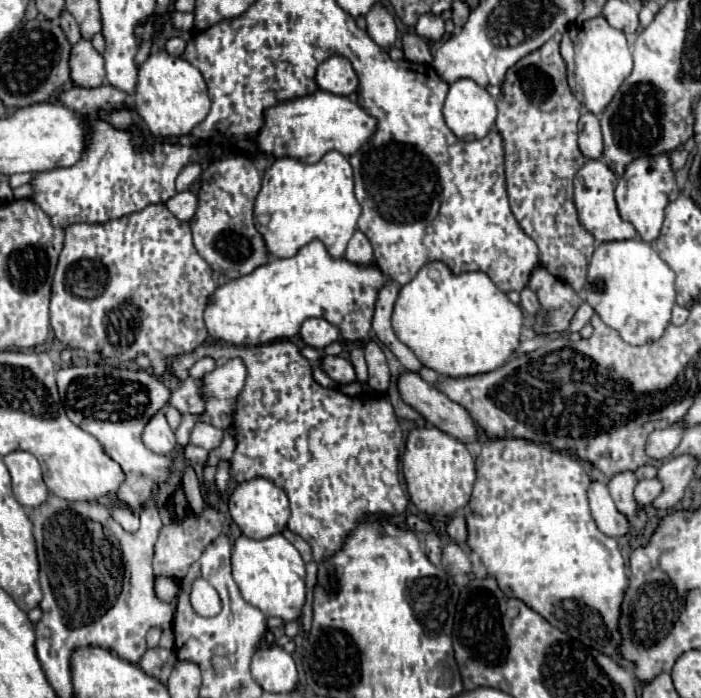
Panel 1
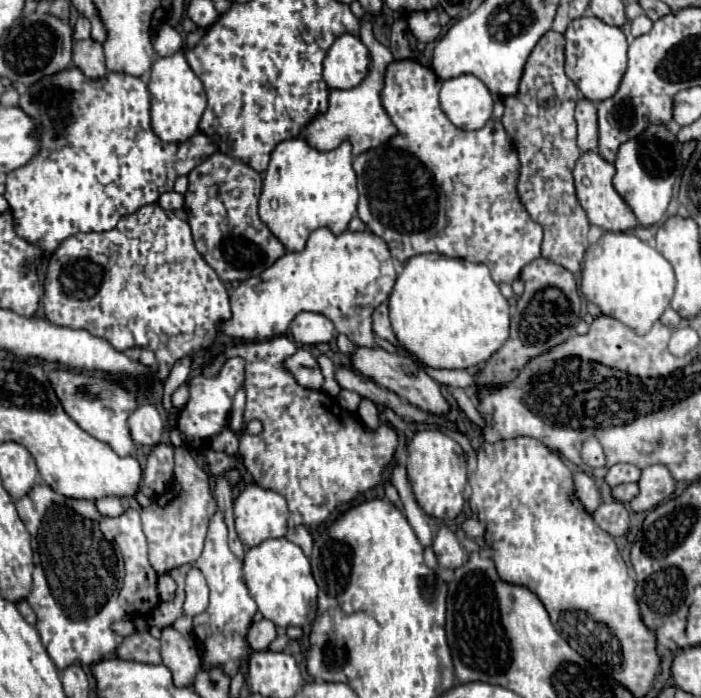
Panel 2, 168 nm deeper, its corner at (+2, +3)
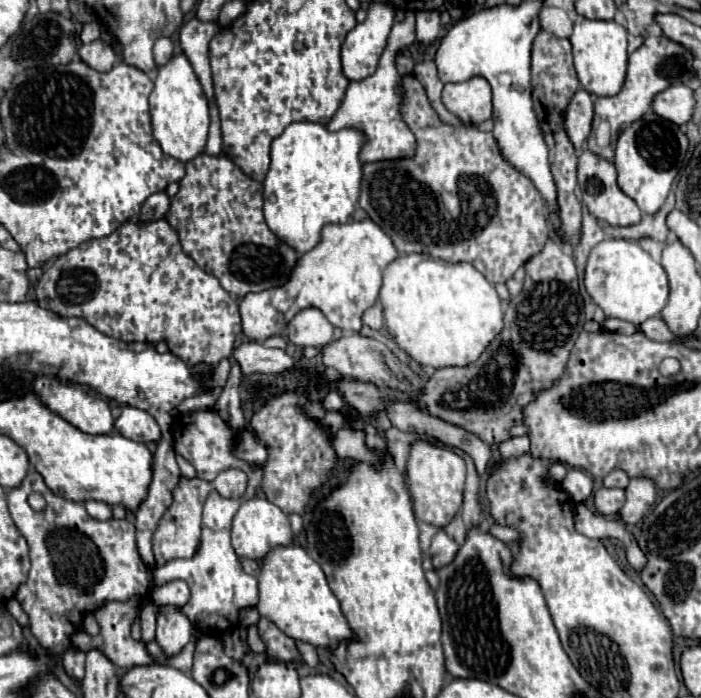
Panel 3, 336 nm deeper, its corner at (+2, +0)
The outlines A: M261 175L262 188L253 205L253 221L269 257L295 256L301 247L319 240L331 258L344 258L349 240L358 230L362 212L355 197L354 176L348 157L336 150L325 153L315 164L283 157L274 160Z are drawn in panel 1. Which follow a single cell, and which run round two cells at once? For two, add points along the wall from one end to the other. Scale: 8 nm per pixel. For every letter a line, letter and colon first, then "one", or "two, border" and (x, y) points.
A: one

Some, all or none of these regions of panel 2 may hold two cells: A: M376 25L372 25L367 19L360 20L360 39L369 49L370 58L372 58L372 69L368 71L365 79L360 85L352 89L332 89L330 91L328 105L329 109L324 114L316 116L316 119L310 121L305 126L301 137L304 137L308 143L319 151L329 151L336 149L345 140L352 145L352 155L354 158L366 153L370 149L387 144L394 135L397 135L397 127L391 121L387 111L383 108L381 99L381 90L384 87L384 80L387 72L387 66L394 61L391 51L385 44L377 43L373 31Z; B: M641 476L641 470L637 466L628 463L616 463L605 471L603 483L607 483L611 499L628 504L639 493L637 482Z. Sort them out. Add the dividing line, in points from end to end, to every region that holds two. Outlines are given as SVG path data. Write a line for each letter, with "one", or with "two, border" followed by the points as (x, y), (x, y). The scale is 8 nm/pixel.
A: one
B: two, border (636, 482), (620, 482), (608, 489)

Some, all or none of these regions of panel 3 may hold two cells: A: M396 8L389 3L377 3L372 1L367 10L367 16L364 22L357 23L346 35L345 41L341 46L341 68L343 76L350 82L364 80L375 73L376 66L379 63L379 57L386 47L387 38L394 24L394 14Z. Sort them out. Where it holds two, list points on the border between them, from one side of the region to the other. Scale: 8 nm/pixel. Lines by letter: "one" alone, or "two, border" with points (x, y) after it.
A: one

